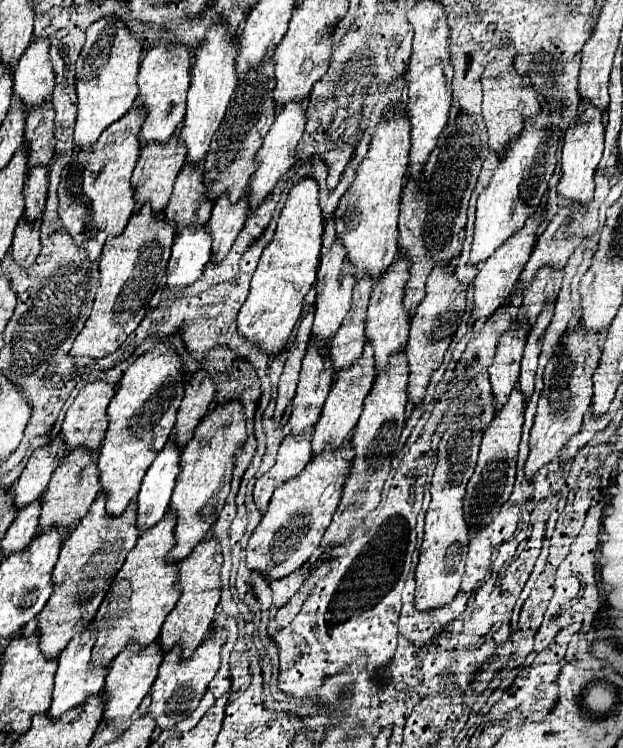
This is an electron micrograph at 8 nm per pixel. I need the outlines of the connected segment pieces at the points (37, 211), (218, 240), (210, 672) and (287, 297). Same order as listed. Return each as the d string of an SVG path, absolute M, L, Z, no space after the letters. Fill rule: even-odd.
M36 166L30 170L30 180L26 184L26 220L40 220L48 192L48 166Z
M246 192L240 196L240 200L236 204L232 204L228 200L228 194L222 194L216 200L212 216L208 220L210 234L214 236L212 256L216 260L222 260L230 252L230 248L232 248L238 232L246 224L248 210L250 210L250 206L248 206L248 200L246 200Z
M212 630L206 636L206 640L196 648L196 652L192 652L192 656L186 660L180 656L182 654L180 646L174 646L170 652L166 652L164 662L160 664L160 670L158 670L158 678L150 690L152 704L148 706L148 714L156 718L158 728L168 730L180 720L188 718L198 708L202 696L208 690L210 680L216 676L220 668L220 652L222 652L222 646L226 644L226 638L228 638L226 630Z
M304 176L298 184L290 188L288 200L278 218L276 234L262 252L258 268L252 276L250 294L238 314L240 334L248 340L258 342L258 346L270 356L280 354L286 346L290 332L300 318L304 296L316 282L322 232L324 216L318 202L318 182L310 176Z

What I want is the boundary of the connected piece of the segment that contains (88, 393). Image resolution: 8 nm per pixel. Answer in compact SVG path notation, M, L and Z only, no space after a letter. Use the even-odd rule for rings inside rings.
M96 380L86 384L74 404L68 408L60 436L66 440L68 448L86 446L86 450L98 450L102 436L108 428L108 402L116 392L116 384Z

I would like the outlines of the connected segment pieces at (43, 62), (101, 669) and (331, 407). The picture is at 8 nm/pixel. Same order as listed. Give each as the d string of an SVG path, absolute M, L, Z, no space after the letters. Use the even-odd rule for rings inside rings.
M36 38L30 42L26 52L14 70L14 100L22 100L26 106L42 104L54 90L54 68L50 64L50 40Z
M88 624L60 652L60 656L58 656L58 672L56 672L56 686L54 686L54 698L52 698L52 706L50 706L50 712L48 712L52 718L58 718L60 714L68 712L70 708L78 706L82 700L86 700L88 696L98 694L104 688L108 666L90 666L92 648L96 644L96 638L98 638L96 626L94 624Z
M370 344L364 346L364 352L362 356L348 368L340 370L336 374L336 380L334 380L334 386L328 394L328 400L324 404L324 410L320 414L320 420L316 422L316 430L314 430L314 436L312 436L312 452L322 452L326 446L336 446L338 442L346 440L348 434L352 432L352 428L356 426L358 418L360 418L360 412L362 412L362 406L364 406L364 398L368 396L372 384L374 384L374 378L376 378L376 372L374 372L374 348Z

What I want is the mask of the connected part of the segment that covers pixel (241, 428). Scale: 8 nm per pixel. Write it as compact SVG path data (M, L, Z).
M234 396L224 406L212 408L198 424L194 438L184 446L182 472L176 480L176 488L170 502L170 510L178 514L176 548L172 548L168 556L170 562L184 560L190 554L190 550L206 538L208 530L218 520L224 508L224 500L230 492L236 454L244 448L246 440L246 418L242 414L240 398Z

